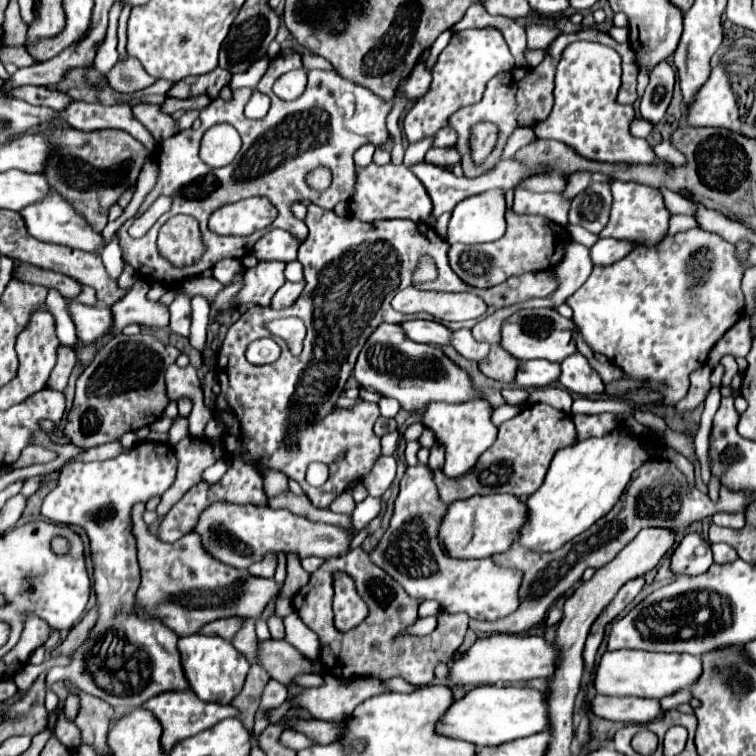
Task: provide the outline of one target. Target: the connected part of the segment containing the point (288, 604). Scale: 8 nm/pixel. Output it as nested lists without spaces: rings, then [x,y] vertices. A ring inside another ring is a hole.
[[[276,598],[276,610],[274,610],[274,614],[278,616],[278,618],[286,618],[288,614],[292,614],[294,612],[294,606],[292,606],[292,598]]]

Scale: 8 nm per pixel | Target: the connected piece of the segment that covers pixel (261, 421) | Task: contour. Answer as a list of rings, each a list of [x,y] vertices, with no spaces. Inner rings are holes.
[[[316,204],[308,206],[308,216],[306,216],[306,226],[310,230],[306,242],[300,246],[298,250],[298,260],[304,264],[304,280],[306,280],[306,288],[300,294],[298,302],[286,310],[272,310],[272,308],[262,308],[262,306],[254,306],[250,310],[246,310],[238,322],[234,322],[228,328],[228,334],[222,342],[222,348],[218,350],[218,362],[216,362],[216,376],[218,382],[222,386],[222,392],[216,398],[216,406],[214,406],[214,416],[218,418],[218,422],[222,422],[224,432],[224,448],[226,454],[232,458],[230,468],[226,470],[226,474],[222,476],[220,482],[216,484],[198,484],[194,488],[190,488],[184,498],[170,510],[170,514],[162,520],[160,524],[160,532],[158,536],[164,542],[176,542],[182,536],[194,532],[194,526],[200,520],[200,514],[212,506],[214,502],[230,502],[230,504],[256,504],[256,506],[268,506],[268,496],[262,488],[262,480],[264,480],[264,470],[276,470],[286,474],[290,480],[296,480],[302,490],[306,492],[308,500],[316,506],[316,508],[328,508],[332,504],[334,498],[338,498],[344,490],[348,490],[348,486],[352,482],[360,482],[364,476],[368,476],[376,464],[376,460],[382,456],[382,446],[380,446],[380,438],[372,432],[374,422],[378,420],[380,412],[378,412],[378,404],[372,402],[362,402],[354,408],[338,408],[336,400],[340,398],[340,394],[344,392],[346,380],[352,376],[356,358],[362,350],[362,346],[366,344],[368,336],[376,330],[376,326],[380,322],[392,322],[392,324],[402,324],[406,320],[414,320],[414,318],[432,318],[426,312],[418,312],[418,314],[400,314],[392,308],[392,298],[398,290],[412,286],[412,274],[418,268],[418,262],[422,256],[430,256],[436,262],[438,268],[438,278],[419,285],[420,290],[434,292],[474,292],[478,296],[484,298],[484,302],[488,304],[488,312],[486,314],[494,314],[496,310],[504,308],[504,306],[512,306],[518,302],[526,302],[532,298],[546,298],[548,294],[552,294],[556,290],[554,286],[554,278],[552,278],[552,270],[548,270],[546,274],[522,274],[520,278],[508,278],[506,282],[488,288],[488,290],[480,290],[480,288],[472,288],[468,286],[452,268],[448,262],[448,248],[450,244],[446,240],[442,240],[436,230],[424,222],[412,222],[412,220],[374,220],[374,222],[362,222],[358,218],[350,218],[350,216],[336,216],[332,210],[322,210]],[[284,316],[298,316],[304,320],[306,328],[308,328],[308,336],[304,340],[304,350],[300,356],[292,356],[286,342],[276,338],[274,340],[280,344],[282,348],[282,356],[274,362],[274,364],[266,364],[266,366],[254,366],[244,358],[246,346],[258,338],[268,338],[272,336],[266,330],[266,322],[274,320],[274,318],[284,318]],[[340,450],[348,450],[346,458],[342,462],[336,462],[336,456]],[[310,462],[324,462],[330,468],[330,478],[324,486],[314,488],[306,482],[306,468]]]

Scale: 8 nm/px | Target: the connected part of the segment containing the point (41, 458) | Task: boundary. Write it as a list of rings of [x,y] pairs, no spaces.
[[[26,446],[26,450],[22,452],[22,458],[18,458],[14,468],[30,466],[30,464],[36,464],[36,462],[48,462],[48,460],[50,460],[50,450],[46,450],[42,446]]]

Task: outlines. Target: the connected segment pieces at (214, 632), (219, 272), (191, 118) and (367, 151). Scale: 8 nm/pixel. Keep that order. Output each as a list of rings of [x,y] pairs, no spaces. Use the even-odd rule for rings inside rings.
[[[222,618],[218,622],[210,622],[210,626],[204,626],[200,634],[210,634],[210,636],[220,636],[224,640],[232,640],[242,628],[242,624],[244,624],[242,618]]]
[[[220,260],[214,268],[212,268],[212,274],[218,282],[226,284],[230,280],[230,274],[234,274],[234,270],[238,270],[240,266],[240,260]]]
[[[192,110],[186,112],[181,118],[176,121],[178,129],[180,131],[191,128],[193,122],[199,118],[201,110]]]
[[[362,146],[358,152],[356,152],[356,156],[354,156],[354,160],[356,160],[356,166],[368,166],[368,164],[372,164],[372,154],[374,154],[374,146]]]

